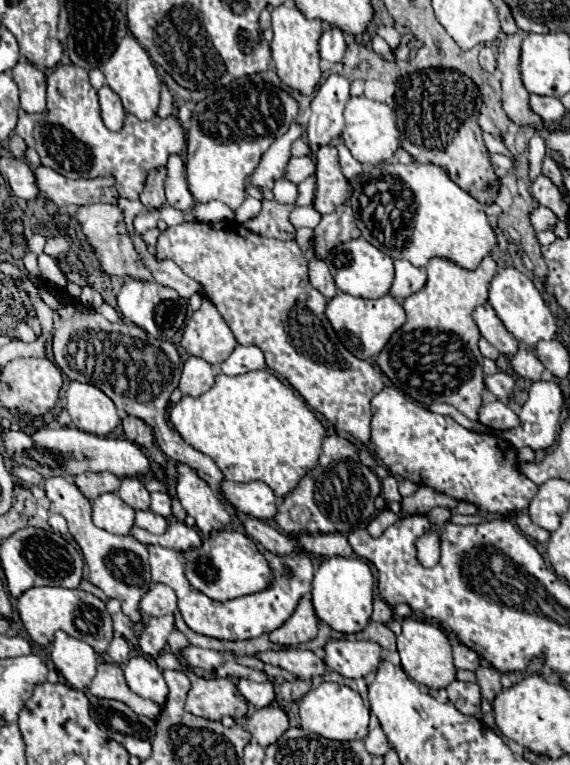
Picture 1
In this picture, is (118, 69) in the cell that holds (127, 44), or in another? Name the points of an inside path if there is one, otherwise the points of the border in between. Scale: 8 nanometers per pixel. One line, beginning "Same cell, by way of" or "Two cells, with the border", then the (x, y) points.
Same cell, by way of (122, 57)

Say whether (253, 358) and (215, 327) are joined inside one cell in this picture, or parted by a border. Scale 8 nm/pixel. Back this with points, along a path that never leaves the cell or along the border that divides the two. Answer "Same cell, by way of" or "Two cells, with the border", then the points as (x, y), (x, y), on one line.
Two cells, with the border (217, 367), (239, 345)

